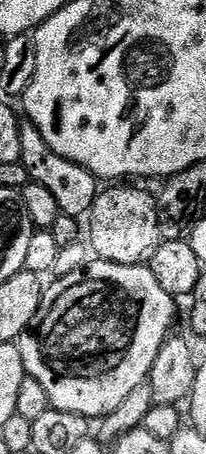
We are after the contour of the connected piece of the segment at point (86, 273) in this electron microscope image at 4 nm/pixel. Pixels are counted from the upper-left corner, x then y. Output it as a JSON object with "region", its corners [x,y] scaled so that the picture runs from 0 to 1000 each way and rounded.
{"region":[[[485,570],[437,573],[383,597],[345,597],[345,606],[306,606],[272,612],[252,623],[262,628],[243,637],[233,630],[204,643],[189,685],[160,709],[141,714],[136,727],[107,733],[92,744],[121,813],[136,828],[189,839],[194,850],[238,872],[238,890],[252,899],[359,910],[388,919],[505,923],[539,905],[558,905],[558,896],[578,896],[578,888],[597,888],[597,879],[617,879],[617,870],[636,870],[636,861],[655,861],[655,852],[718,841],[723,819],[738,813],[738,802],[752,800],[757,784],[772,782],[777,767],[845,731],[840,714],[859,707],[854,672],[864,672],[854,656],[840,656],[806,641],[791,641],[791,634],[772,632],[767,617],[728,601],[723,584],[583,584],[578,579],[539,579]]]}

